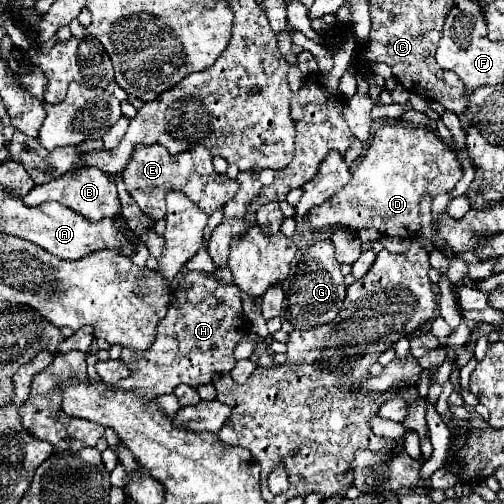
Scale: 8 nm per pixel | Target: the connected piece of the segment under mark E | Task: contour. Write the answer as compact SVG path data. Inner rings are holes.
M142 145L140 149L136 149L136 153L132 153L132 161L124 169L122 179L126 183L126 191L138 203L140 211L152 217L154 221L164 217L166 213L164 197L172 189L184 191L208 215L212 215L214 209L230 201L238 189L236 181L228 179L226 175L218 175L214 171L212 155L208 153L208 149L204 149L204 145L198 145L196 153L184 151L178 155L170 155L162 145Z

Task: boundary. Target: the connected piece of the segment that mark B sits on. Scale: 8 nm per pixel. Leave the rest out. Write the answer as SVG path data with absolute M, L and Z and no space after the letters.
M86 167L86 169L74 169L74 171L68 171L64 173L60 179L54 179L50 183L44 183L44 185L36 185L28 195L24 195L22 199L28 207L38 207L46 201L58 201L62 205L66 205L68 209L84 215L86 219L92 219L92 221L100 221L104 217L116 217L120 215L120 199L116 195L116 185L114 181L110 181L110 177L96 169L96 167Z

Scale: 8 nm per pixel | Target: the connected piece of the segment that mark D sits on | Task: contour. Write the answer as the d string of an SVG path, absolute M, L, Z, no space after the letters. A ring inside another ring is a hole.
M400 121L380 125L364 155L354 161L352 179L336 195L308 211L306 219L314 229L326 225L344 225L348 229L376 229L388 237L414 239L420 229L418 199L432 191L440 195L450 191L462 177L456 155L438 135L426 127L410 127Z

